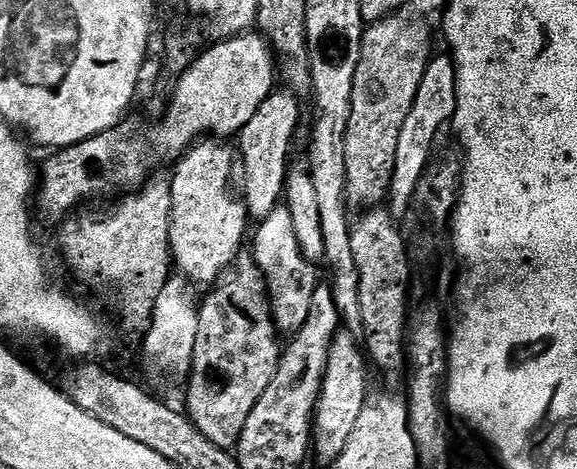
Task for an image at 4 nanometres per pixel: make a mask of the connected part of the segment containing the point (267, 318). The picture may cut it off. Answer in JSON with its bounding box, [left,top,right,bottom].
[184,253,282,451]

